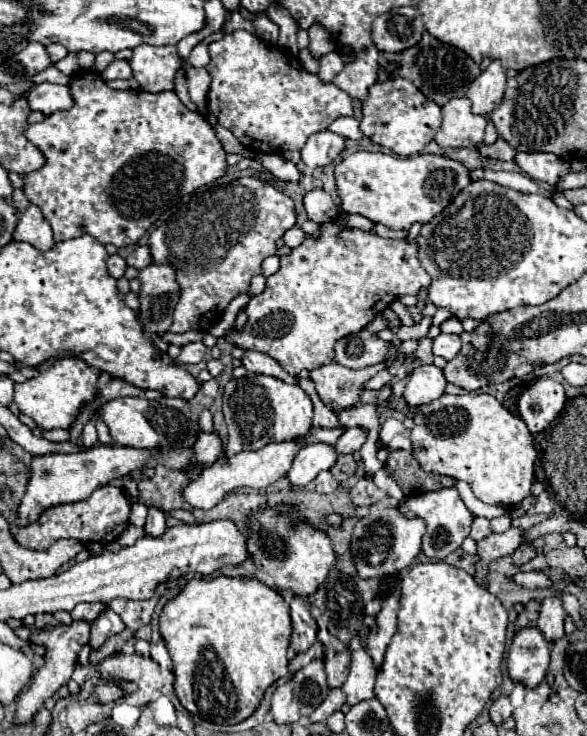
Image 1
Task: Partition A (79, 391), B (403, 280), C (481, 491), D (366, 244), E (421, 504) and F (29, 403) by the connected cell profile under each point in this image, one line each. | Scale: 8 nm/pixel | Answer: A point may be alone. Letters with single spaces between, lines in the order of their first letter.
A F
B D
C
E

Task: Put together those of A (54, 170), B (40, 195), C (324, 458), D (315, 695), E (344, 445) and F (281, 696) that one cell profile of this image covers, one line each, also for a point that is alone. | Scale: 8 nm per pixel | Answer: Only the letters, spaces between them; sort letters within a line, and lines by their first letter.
A B
C
D F
E

